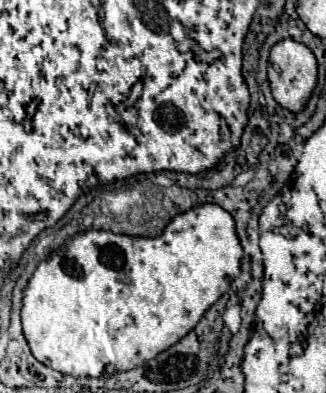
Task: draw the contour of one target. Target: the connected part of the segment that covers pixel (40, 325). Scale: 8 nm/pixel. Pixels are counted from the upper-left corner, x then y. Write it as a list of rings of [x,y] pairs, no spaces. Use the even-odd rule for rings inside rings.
[[[217,204],[195,206],[175,216],[161,236],[131,238],[105,230],[87,230],[67,240],[51,258],[33,272],[23,292],[23,334],[33,356],[45,366],[69,376],[113,376],[153,360],[159,352],[177,344],[205,310],[213,306],[241,272],[243,248],[235,232],[233,216]]]

